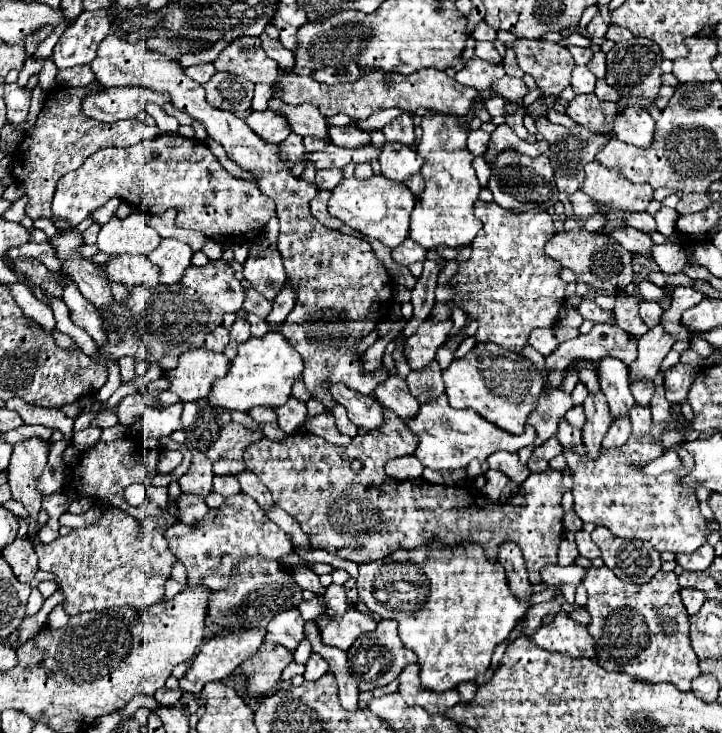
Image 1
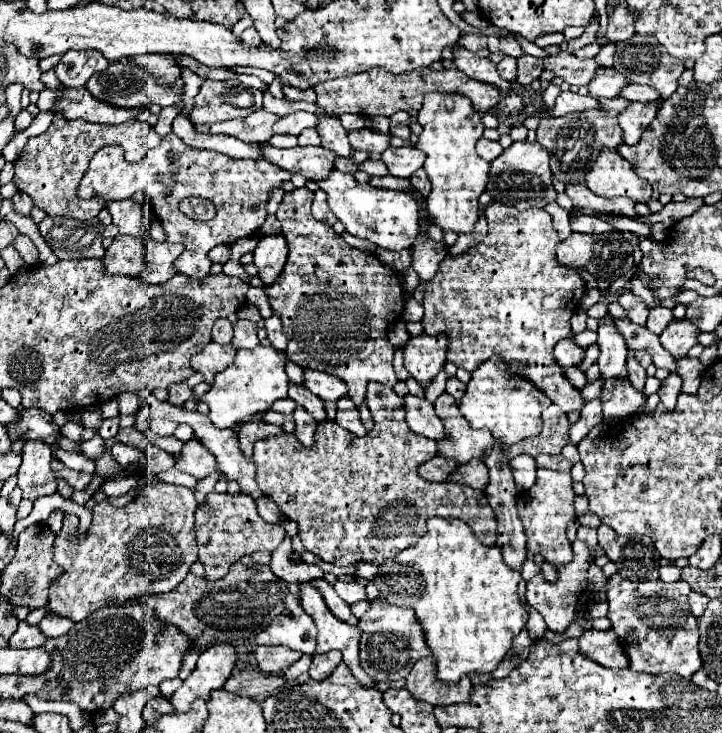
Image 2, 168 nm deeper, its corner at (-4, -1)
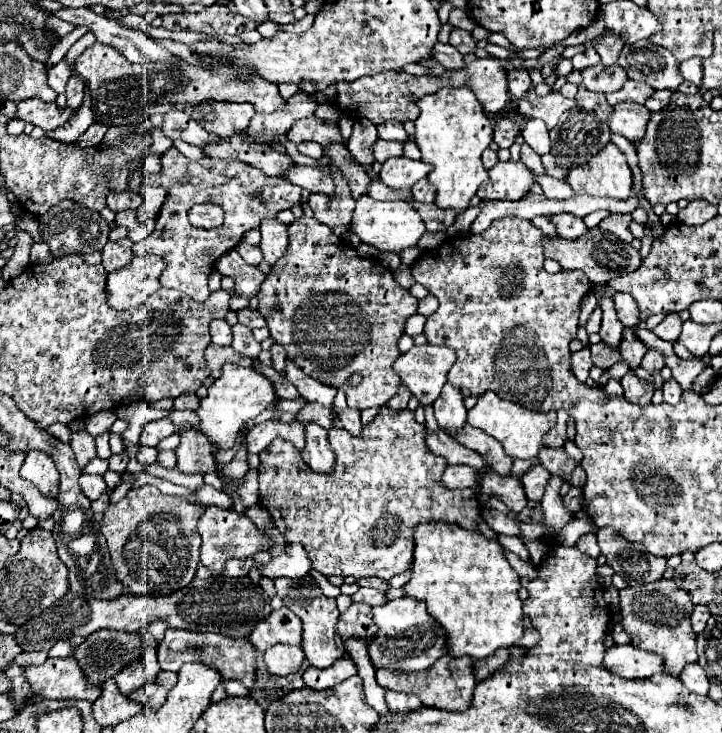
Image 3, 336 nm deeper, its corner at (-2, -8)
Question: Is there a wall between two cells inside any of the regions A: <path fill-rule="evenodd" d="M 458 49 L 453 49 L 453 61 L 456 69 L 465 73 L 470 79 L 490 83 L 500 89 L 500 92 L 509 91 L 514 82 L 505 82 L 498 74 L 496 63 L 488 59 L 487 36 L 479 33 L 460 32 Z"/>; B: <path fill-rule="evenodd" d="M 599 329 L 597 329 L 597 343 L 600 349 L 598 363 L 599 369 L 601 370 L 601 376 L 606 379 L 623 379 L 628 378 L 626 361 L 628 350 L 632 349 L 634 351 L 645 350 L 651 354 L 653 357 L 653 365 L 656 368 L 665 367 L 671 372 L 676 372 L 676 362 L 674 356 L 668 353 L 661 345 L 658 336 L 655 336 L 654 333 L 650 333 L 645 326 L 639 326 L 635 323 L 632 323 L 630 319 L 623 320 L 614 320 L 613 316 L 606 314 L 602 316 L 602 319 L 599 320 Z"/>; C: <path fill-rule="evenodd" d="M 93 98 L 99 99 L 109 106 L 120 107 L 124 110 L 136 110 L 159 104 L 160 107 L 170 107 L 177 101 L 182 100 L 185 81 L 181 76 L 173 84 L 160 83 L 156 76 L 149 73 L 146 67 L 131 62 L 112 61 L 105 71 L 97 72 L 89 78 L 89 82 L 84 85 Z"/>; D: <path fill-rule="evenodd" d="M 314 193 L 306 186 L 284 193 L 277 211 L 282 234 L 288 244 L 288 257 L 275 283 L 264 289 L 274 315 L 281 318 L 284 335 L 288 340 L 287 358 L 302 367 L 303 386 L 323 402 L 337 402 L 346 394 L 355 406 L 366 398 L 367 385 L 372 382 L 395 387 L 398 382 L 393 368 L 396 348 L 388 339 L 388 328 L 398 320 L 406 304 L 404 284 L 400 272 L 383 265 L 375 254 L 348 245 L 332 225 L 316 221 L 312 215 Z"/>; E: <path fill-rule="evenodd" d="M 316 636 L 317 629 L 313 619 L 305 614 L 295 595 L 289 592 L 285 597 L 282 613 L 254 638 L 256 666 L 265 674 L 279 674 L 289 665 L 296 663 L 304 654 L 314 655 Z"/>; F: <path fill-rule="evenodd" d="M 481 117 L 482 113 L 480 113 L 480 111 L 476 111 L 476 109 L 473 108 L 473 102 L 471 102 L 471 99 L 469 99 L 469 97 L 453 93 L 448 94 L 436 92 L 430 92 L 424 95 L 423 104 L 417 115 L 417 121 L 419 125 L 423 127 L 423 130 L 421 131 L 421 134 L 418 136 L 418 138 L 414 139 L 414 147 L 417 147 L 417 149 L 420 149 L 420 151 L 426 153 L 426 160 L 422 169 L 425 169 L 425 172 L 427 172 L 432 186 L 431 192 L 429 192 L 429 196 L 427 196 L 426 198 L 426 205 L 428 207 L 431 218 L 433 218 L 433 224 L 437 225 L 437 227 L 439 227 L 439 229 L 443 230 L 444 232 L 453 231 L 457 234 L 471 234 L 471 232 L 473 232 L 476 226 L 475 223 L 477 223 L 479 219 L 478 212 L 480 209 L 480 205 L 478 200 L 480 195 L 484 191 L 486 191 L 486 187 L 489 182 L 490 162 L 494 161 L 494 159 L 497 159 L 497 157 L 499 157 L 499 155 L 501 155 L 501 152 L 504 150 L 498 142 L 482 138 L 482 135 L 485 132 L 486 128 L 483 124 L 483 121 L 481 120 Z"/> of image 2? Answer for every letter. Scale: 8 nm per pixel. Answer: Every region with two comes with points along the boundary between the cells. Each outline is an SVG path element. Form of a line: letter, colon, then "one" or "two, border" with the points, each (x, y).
A: two, border (461, 47), (463, 46), (477, 55), (487, 58)
B: two, border (615, 321), (616, 328), (622, 335), (628, 349)
C: one
D: two, border (304, 370), (306, 368), (313, 368), (336, 376), (346, 386), (348, 393)
E: two, border (255, 646), (283, 644), (304, 653)
F: two, border (482, 138), (476, 143), (475, 149), (479, 155), (489, 162)

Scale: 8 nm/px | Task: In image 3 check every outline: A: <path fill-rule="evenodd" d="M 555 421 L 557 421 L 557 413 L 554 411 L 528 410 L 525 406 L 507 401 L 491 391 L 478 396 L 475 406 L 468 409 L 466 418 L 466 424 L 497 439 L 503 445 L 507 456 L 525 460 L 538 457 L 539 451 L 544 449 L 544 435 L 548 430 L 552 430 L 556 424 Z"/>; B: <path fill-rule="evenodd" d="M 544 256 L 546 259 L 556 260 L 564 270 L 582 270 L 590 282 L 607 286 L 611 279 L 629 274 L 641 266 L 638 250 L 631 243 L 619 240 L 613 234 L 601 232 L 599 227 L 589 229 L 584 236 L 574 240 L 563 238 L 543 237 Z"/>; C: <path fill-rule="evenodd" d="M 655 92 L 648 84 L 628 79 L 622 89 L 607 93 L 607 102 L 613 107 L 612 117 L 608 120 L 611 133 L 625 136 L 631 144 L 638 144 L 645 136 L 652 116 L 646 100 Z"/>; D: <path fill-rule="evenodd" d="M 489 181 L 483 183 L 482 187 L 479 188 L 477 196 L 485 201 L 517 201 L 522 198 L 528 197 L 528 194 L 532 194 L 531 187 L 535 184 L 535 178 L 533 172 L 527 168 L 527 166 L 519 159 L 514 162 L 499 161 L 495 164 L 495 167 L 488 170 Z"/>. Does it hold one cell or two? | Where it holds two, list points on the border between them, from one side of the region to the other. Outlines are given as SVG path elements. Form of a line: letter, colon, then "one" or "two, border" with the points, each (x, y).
A: one
B: one
C: two, border (645, 105), (634, 101), (620, 101), (613, 107)
D: one

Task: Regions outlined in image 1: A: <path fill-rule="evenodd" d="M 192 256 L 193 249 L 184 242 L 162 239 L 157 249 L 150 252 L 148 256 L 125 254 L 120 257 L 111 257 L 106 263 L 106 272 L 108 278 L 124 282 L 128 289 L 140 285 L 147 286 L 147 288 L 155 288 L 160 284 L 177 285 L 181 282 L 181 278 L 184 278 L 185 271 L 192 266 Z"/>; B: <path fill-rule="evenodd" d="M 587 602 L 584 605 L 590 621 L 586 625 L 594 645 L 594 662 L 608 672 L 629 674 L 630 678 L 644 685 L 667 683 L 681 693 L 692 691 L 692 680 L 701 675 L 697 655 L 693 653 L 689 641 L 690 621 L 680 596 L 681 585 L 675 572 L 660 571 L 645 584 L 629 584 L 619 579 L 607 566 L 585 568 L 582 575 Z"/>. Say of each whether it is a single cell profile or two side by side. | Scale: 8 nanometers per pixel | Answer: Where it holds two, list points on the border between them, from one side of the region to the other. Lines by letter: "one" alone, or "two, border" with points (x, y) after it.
A: two, border (148, 256), (160, 269), (160, 283)
B: one

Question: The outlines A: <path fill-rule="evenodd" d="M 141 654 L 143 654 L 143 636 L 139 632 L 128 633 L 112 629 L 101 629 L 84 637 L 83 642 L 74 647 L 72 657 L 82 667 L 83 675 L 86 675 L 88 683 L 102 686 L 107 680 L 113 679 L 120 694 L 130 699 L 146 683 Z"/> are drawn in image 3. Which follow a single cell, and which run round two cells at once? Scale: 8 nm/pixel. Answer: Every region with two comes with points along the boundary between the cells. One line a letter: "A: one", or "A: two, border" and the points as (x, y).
A: two, border (140, 657), (131, 661), (113, 678)

